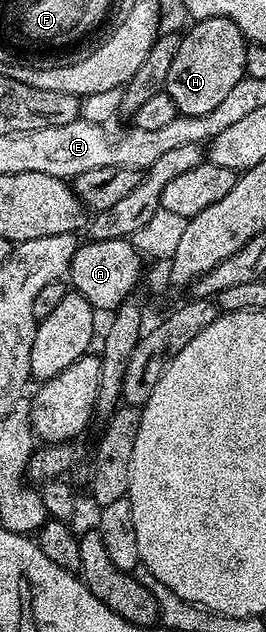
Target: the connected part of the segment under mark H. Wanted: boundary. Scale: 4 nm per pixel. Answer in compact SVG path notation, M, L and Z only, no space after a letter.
M214 16L190 25L192 28L182 33L177 55L173 57L173 66L169 66L166 91L175 103L176 113L185 116L204 116L209 114L218 104L229 95L229 90L241 82L245 72L245 54L249 41L241 34L241 30L229 18Z

